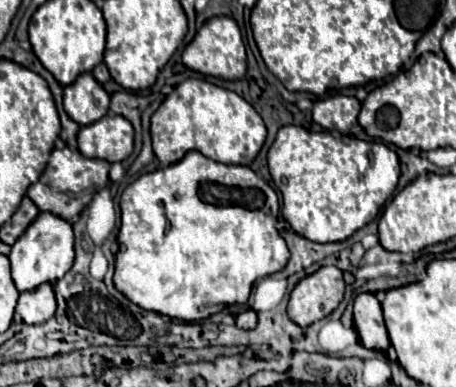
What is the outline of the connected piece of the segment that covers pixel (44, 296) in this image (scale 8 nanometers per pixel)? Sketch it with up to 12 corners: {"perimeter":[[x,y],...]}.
{"perimeter":[[50,283],[24,291],[16,313],[24,323],[44,323],[56,311]]}

